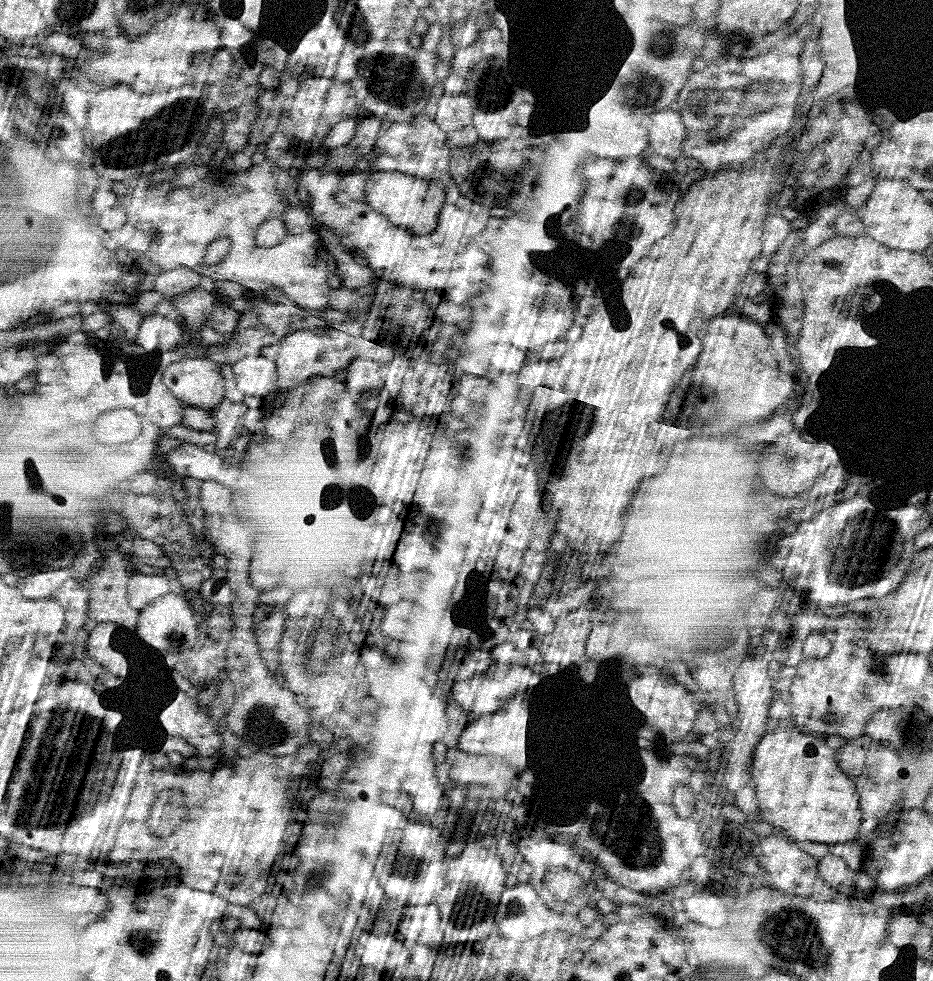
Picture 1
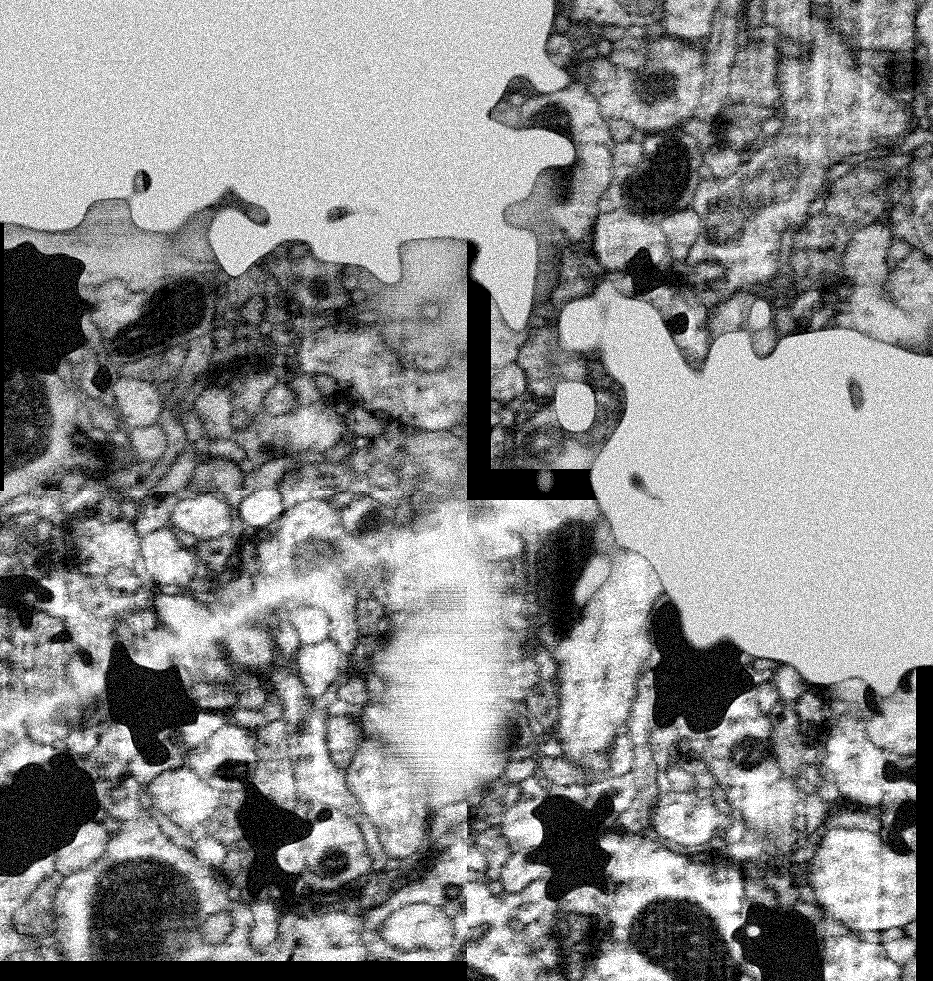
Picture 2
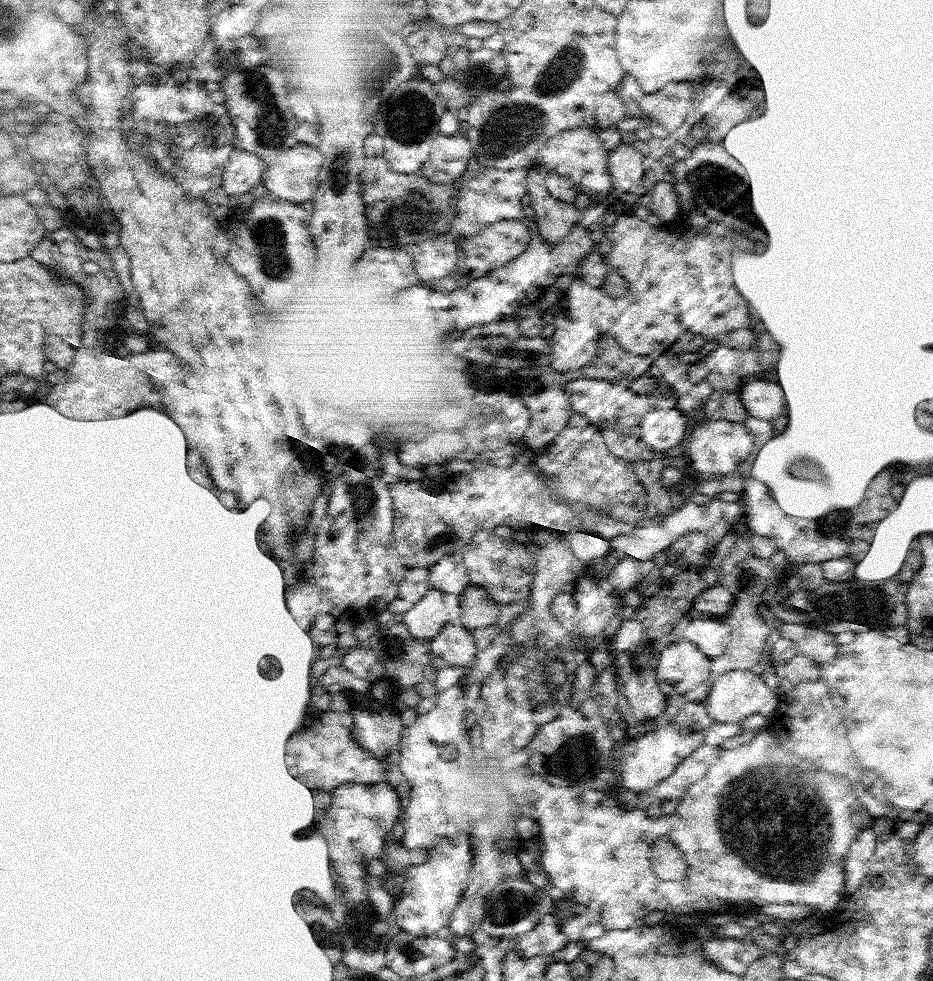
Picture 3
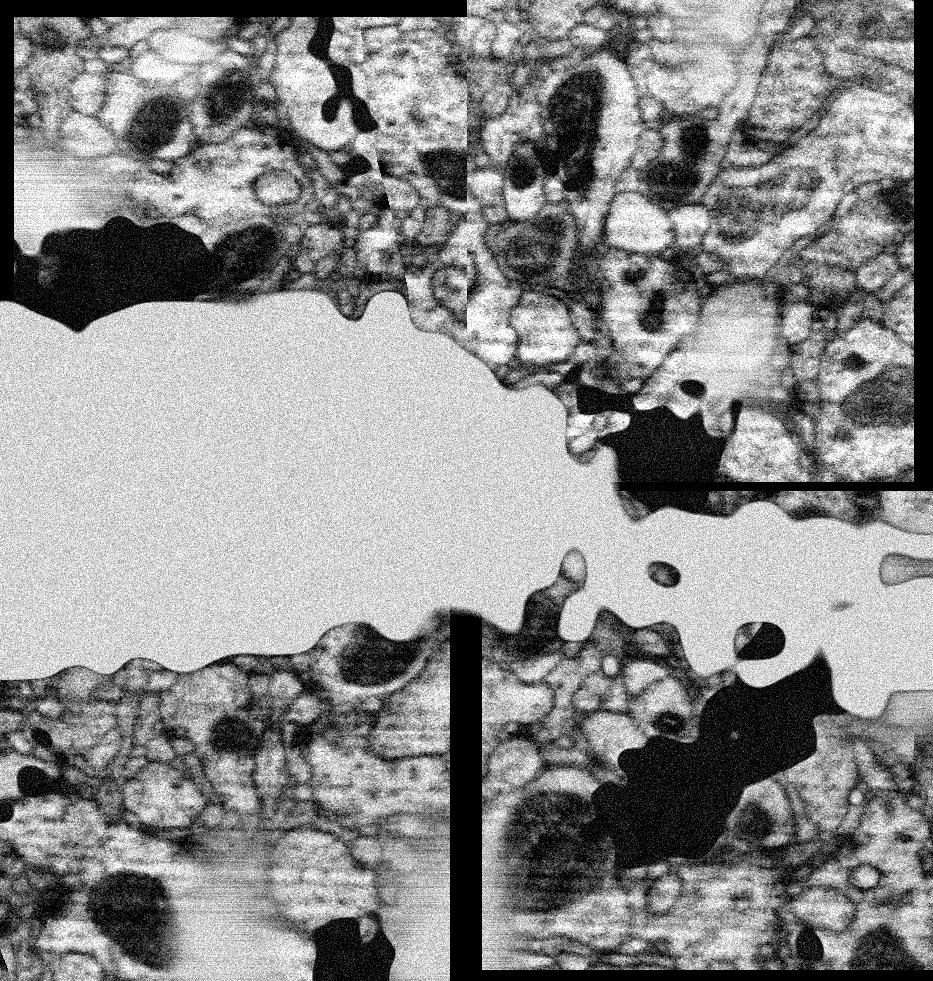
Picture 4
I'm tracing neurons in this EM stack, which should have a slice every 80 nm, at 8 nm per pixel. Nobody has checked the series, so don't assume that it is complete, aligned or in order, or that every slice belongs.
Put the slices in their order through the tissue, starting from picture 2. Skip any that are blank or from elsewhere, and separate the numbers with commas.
2, 4, 1, 3

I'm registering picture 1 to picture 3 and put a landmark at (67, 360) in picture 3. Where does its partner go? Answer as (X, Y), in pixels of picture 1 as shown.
(783, 348)

